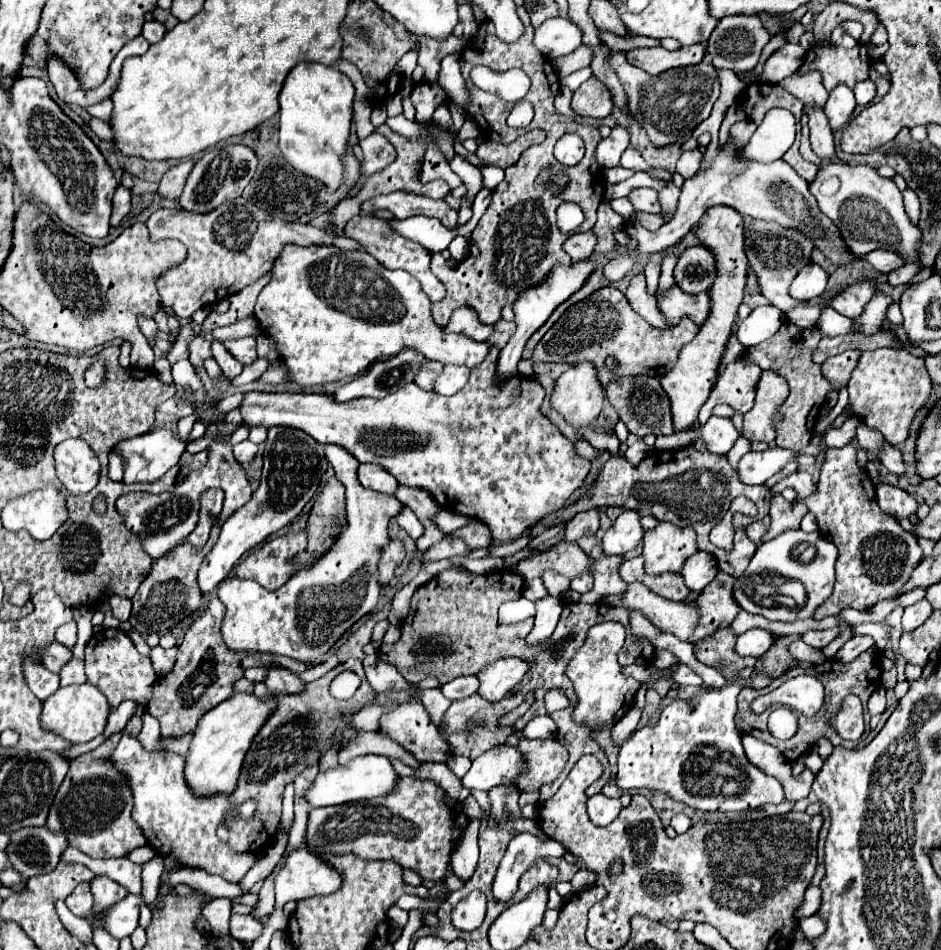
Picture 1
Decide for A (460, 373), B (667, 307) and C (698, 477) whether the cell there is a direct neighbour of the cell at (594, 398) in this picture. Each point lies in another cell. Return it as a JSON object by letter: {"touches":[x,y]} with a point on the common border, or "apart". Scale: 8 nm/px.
{"A":"apart","B":"apart","C":{"touches":[561,414]}}

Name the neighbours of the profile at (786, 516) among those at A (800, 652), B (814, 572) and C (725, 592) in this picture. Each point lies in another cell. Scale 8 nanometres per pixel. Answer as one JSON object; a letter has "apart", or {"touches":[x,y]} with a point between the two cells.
{"A":"apart","B":{"touches":[780,533]},"C":"apart"}

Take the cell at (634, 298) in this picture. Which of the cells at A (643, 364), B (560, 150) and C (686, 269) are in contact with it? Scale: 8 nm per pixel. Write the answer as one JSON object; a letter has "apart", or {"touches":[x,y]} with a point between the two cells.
{"A":{"touches":[640,314]},"B":"apart","C":"apart"}

